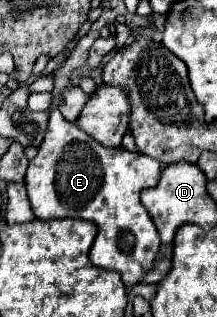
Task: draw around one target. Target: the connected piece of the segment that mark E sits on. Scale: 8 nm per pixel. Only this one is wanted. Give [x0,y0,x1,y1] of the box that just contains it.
[24,108,160,286]

